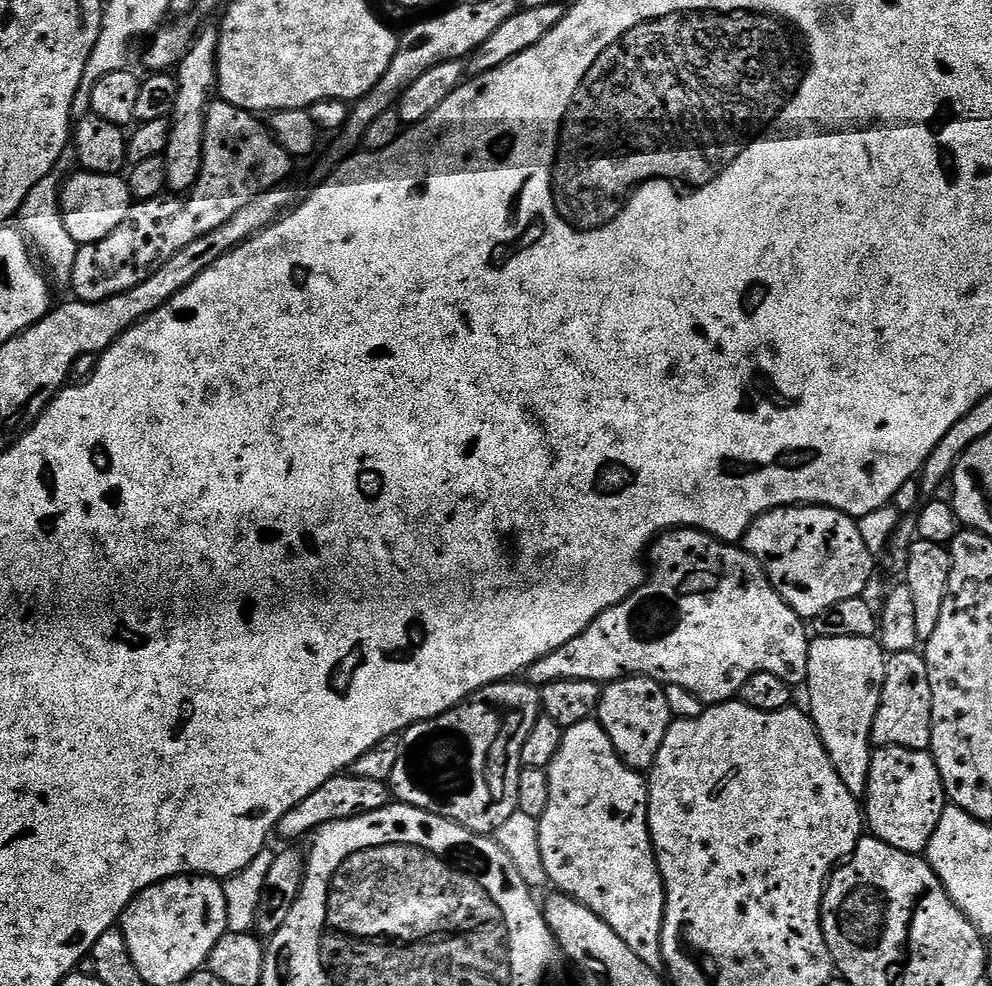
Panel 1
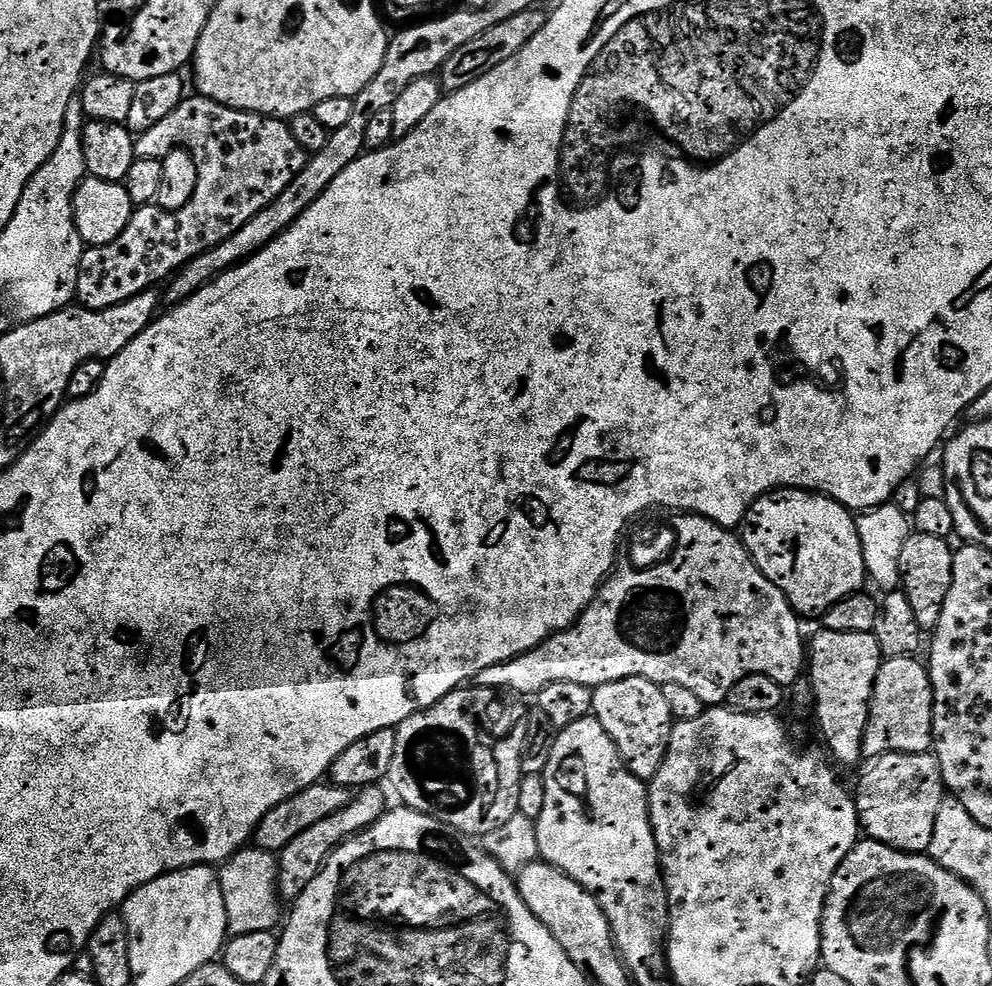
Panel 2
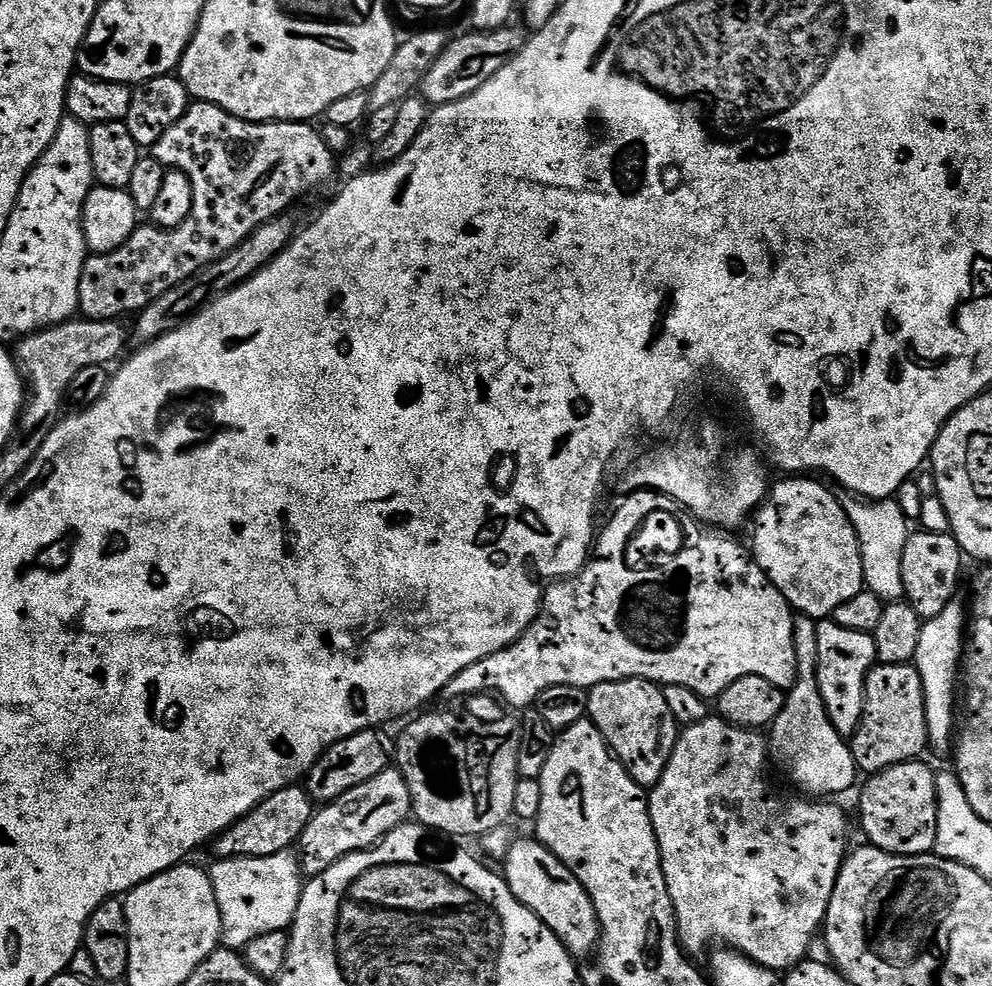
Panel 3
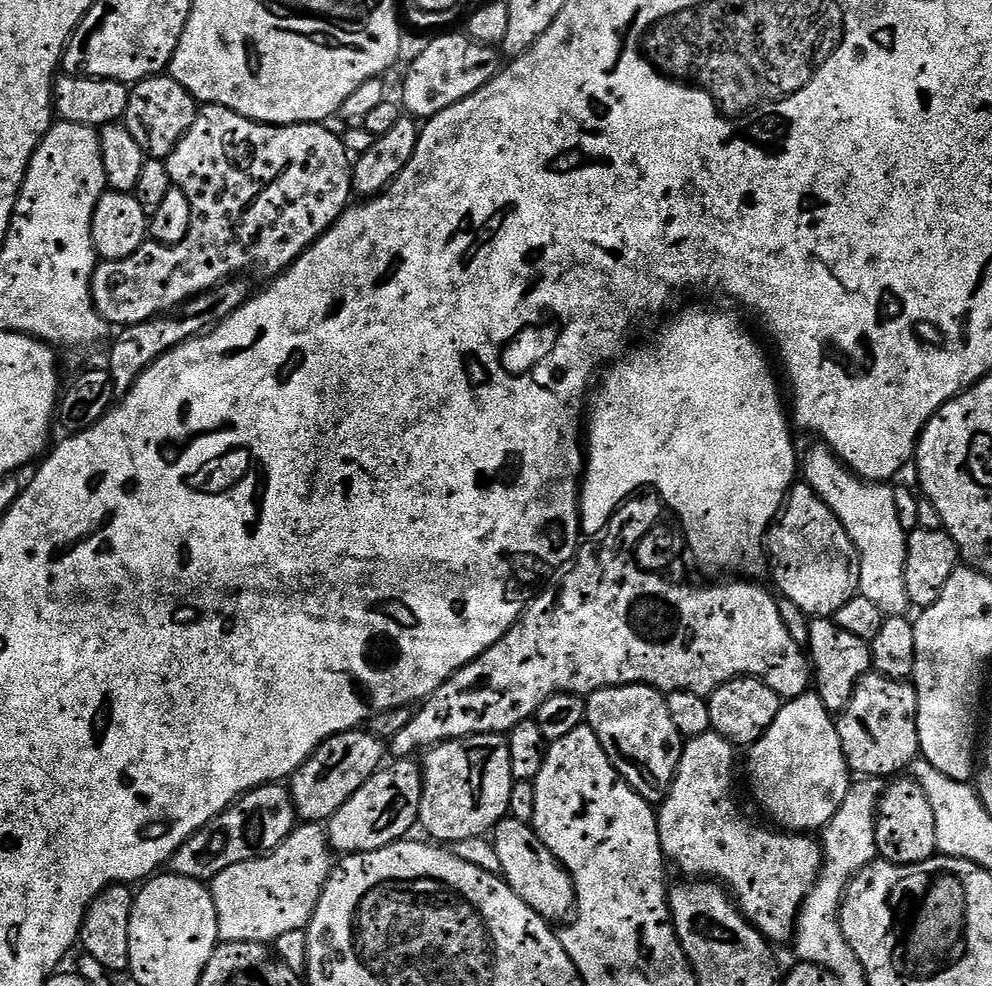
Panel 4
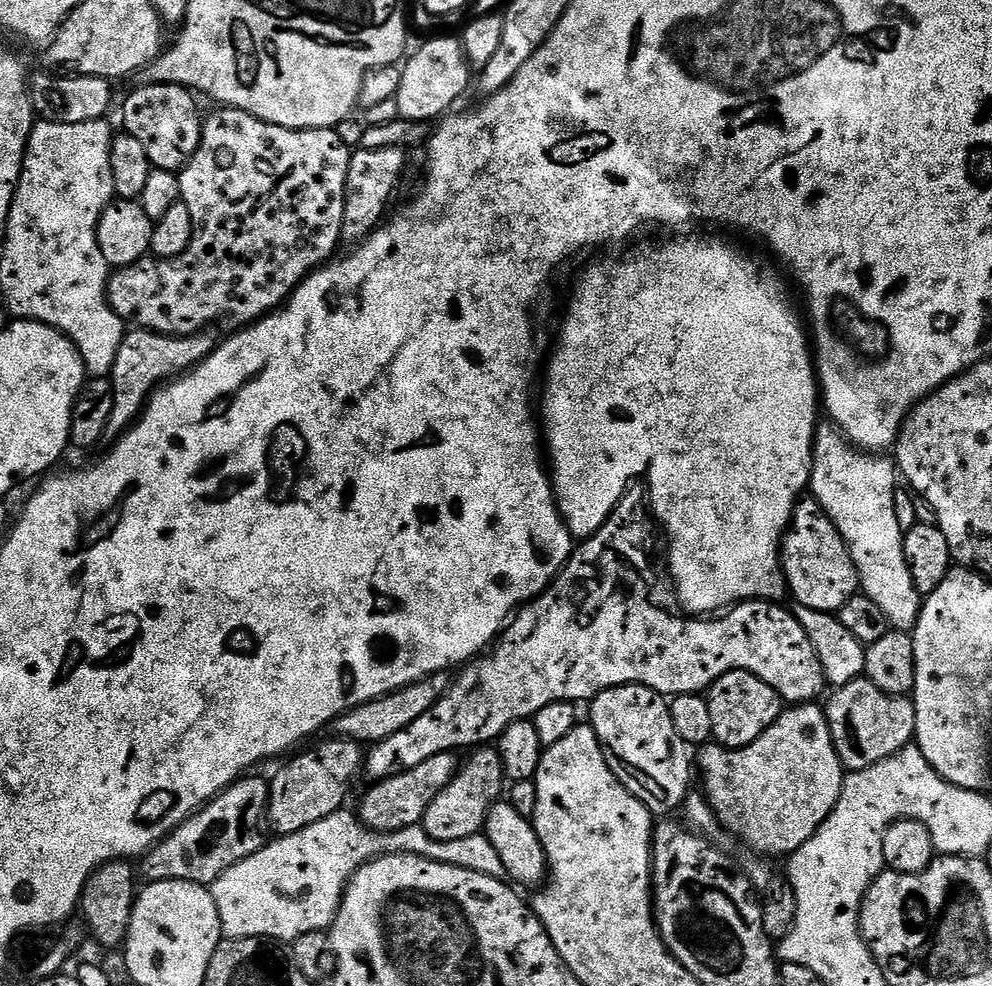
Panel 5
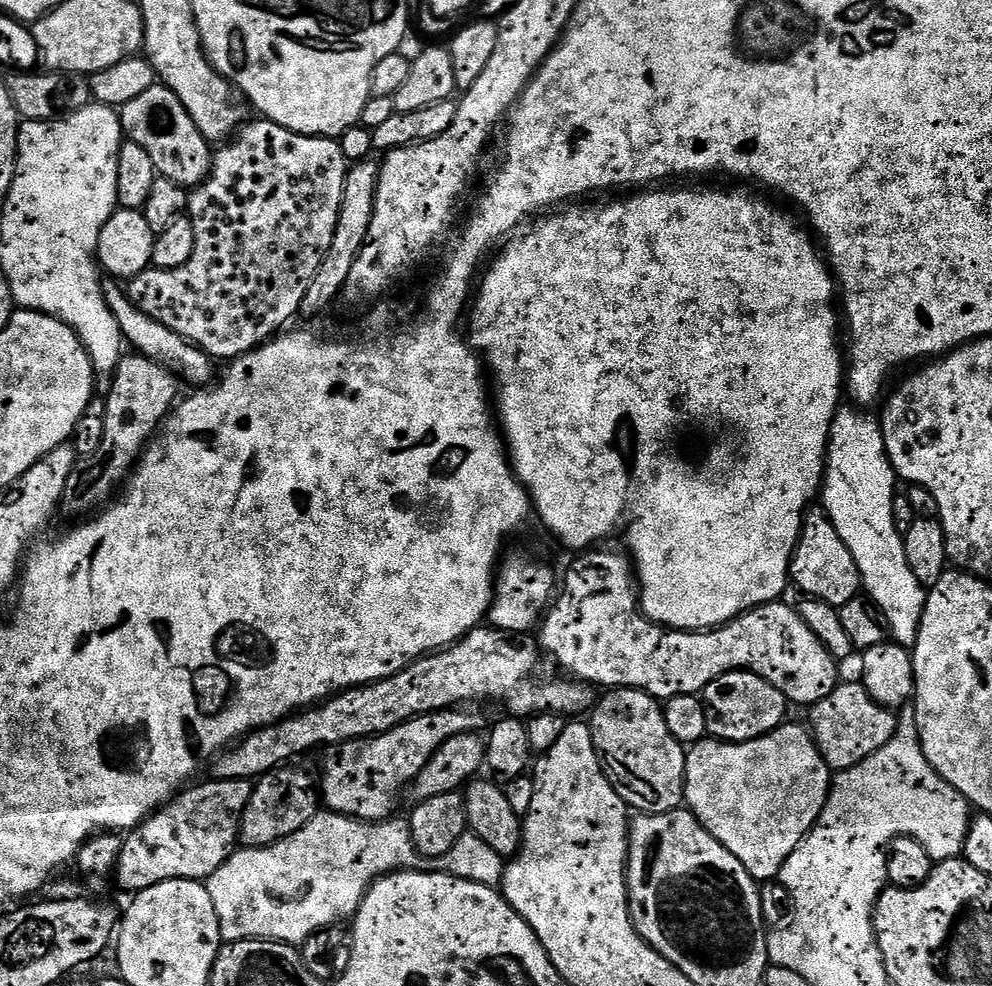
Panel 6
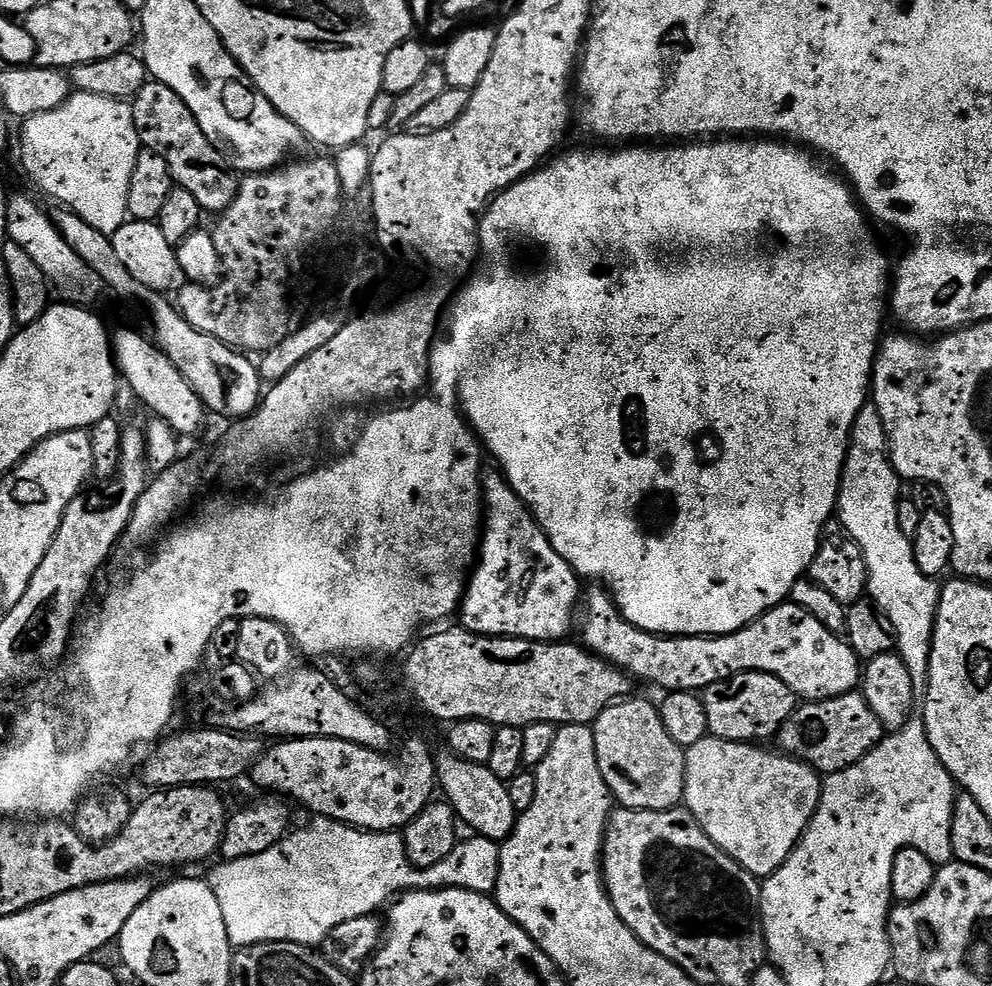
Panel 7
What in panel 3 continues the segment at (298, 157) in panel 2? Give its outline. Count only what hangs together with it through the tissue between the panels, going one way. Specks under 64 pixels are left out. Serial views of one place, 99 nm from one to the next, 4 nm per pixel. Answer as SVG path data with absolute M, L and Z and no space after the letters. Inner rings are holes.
M189 103L186 114L150 149L150 155L164 164L165 169L184 172L194 186L194 206L190 218L177 228L138 226L134 234L118 250L89 255L82 266L82 278L78 282L78 309L81 317L90 320L120 320L135 317L154 298L162 298L166 290L174 290L194 274L209 268L218 258L230 254L246 238L276 216L285 215L295 200L319 190L332 180L336 172L337 157L326 146L319 131L308 122L273 122L255 124L231 116L213 104Z

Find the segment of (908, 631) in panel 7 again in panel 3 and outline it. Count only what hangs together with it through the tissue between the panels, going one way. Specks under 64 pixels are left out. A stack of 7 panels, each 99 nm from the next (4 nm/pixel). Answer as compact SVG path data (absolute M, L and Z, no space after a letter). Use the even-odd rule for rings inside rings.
M844 494L840 496L840 504L846 510L858 534L867 591L874 593L879 600L885 602L903 601L902 550L906 550L906 542L910 535L910 522L892 498L865 502L855 495Z

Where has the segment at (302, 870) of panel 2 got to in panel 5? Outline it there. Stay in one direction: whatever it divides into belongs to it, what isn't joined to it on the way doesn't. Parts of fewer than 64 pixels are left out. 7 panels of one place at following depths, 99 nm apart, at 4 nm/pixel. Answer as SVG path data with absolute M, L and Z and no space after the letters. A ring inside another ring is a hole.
M439 752L434 754L434 758L426 758L426 762L418 762L418 766L408 768L405 772L375 781L358 807L360 821L371 832L393 832L421 823L430 802L434 802L434 798L442 794L442 790L446 790L446 786L450 786L455 778L458 771L456 758L456 752Z

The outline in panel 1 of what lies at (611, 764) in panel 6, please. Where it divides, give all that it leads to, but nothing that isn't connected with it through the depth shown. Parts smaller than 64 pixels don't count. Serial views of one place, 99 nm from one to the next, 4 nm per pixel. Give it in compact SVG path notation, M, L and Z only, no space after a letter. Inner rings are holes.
M626 676L622 680L611 681L600 693L598 722L606 730L620 759L629 768L651 769L673 719L670 706L666 703L664 685L648 676Z

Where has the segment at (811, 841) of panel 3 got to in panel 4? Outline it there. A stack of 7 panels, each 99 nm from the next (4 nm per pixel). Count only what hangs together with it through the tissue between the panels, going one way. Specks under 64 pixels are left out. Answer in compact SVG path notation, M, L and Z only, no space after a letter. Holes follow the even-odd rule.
M710 731L701 736L691 737L680 755L680 765L674 782L670 786L664 803L659 805L660 845L665 857L672 860L685 872L688 878L711 878L726 886L734 897L740 913L764 935L773 945L784 944L793 939L796 919L804 899L812 893L820 876L822 848L811 835L797 834L787 830L771 832L760 824L744 817L742 809L736 805L732 787L736 784L737 749L717 732Z

